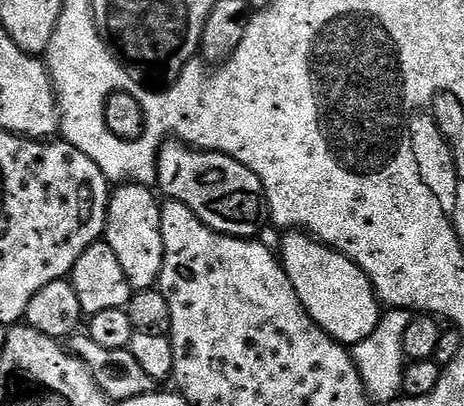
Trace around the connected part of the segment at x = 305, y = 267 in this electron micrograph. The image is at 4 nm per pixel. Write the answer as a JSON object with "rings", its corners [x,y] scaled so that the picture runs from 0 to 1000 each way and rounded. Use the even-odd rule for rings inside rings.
{"rings":[[[623,571],[629,574],[614,579],[599,603],[599,638],[625,685],[625,704],[634,704],[634,724],[642,724],[651,754],[659,754],[659,773],[733,847],[756,852],[780,842],[780,833],[791,833],[806,803],[815,803],[823,776],[823,751],[810,736],[797,685],[789,685],[784,665],[754,635],[703,608],[664,574]]]}

